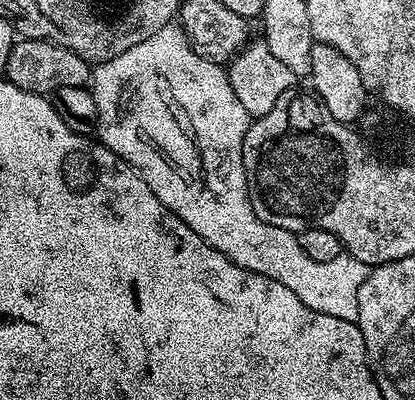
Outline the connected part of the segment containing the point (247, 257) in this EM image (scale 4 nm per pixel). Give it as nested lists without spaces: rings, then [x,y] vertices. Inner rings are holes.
[[[178,24],[161,27],[161,31],[149,35],[149,39],[117,55],[117,59],[98,62],[91,70],[89,88],[99,112],[99,144],[132,165],[141,179],[149,183],[149,191],[153,191],[153,195],[157,195],[173,215],[197,231],[205,243],[221,251],[221,255],[233,263],[257,275],[277,279],[277,283],[289,287],[305,307],[325,315],[337,315],[337,319],[358,322],[357,291],[361,283],[365,283],[369,266],[350,255],[329,259],[329,263],[317,263],[317,259],[309,259],[309,255],[301,251],[296,234],[285,227],[257,219],[243,166],[243,144],[253,119],[245,107],[241,107],[241,99],[237,99],[229,83],[226,68],[220,62],[210,61],[196,53]]]

